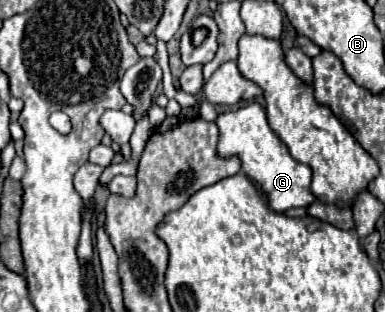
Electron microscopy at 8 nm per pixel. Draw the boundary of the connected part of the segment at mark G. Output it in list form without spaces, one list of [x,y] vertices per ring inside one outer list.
[[[250,103],[236,111],[220,113],[216,125],[220,133],[216,155],[222,159],[238,157],[242,163],[242,173],[260,185],[260,191],[266,197],[268,207],[272,211],[284,213],[292,207],[308,207],[316,201],[316,197],[310,191],[310,179],[312,179],[310,167],[298,163],[290,155],[288,147],[280,141],[280,137],[274,135],[274,131],[268,125],[266,109],[260,103]]]

